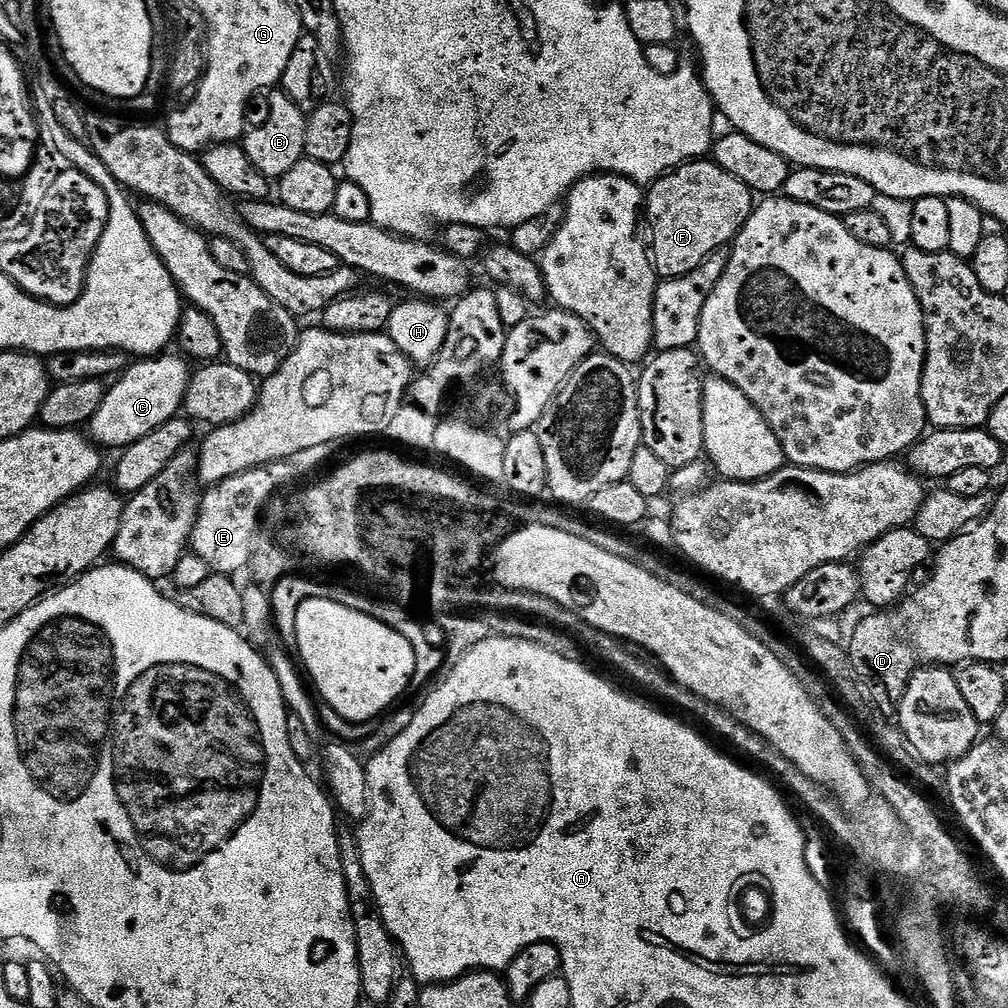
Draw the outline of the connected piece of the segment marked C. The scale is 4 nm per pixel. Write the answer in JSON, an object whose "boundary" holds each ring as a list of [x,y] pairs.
{"boundary":[[[157,354],[151,358],[140,358],[129,363],[115,381],[117,384],[113,388],[111,385],[105,391],[102,406],[98,406],[98,414],[94,414],[94,418],[86,425],[87,435],[93,444],[104,450],[107,448],[123,450],[138,442],[138,438],[146,438],[150,430],[158,430],[158,426],[181,415],[190,364],[179,354],[168,355]]]}

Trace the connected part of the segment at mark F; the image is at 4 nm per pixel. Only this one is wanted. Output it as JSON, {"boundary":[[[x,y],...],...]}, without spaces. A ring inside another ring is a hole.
{"boundary":[[[711,159],[693,160],[660,177],[646,192],[646,228],[652,231],[650,255],[657,277],[685,276],[694,270],[694,266],[702,266],[702,262],[714,250],[729,247],[736,235],[742,230],[744,223],[750,218],[754,207],[754,193],[747,188],[734,174],[726,174]]]}

